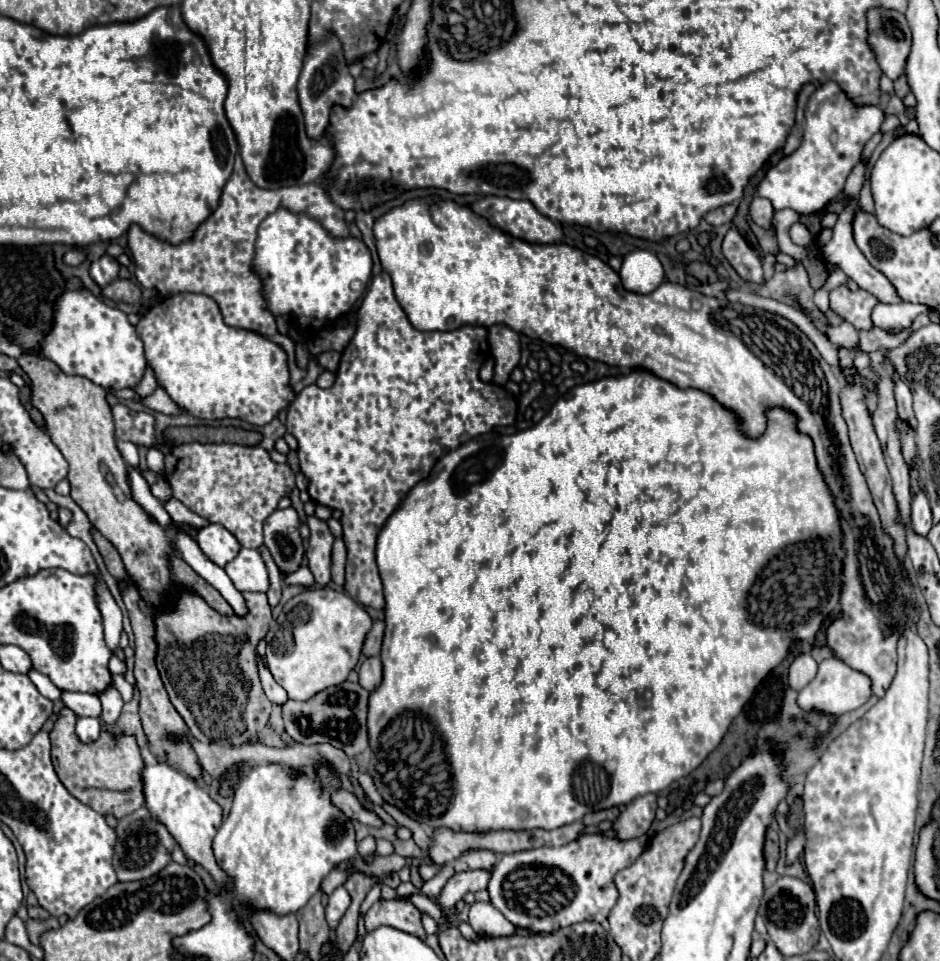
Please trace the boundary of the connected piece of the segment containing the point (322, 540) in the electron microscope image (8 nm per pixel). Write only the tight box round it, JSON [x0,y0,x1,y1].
[306,516,334,586]

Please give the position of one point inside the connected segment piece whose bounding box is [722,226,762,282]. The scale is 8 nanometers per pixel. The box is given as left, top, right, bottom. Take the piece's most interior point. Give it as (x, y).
(744, 260)

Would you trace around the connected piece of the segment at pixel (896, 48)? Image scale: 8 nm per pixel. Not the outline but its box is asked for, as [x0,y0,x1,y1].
[868,6,910,80]

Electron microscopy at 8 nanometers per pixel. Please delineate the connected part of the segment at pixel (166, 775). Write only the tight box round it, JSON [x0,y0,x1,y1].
[142,764,230,888]

